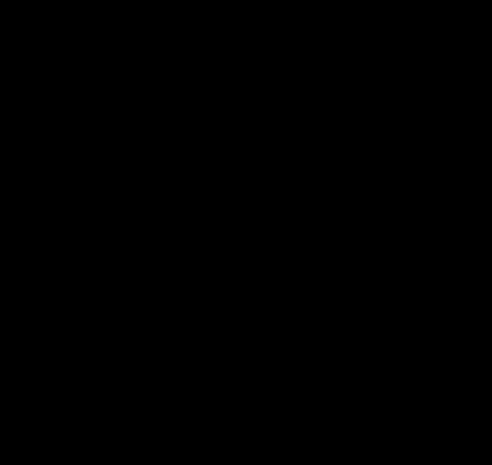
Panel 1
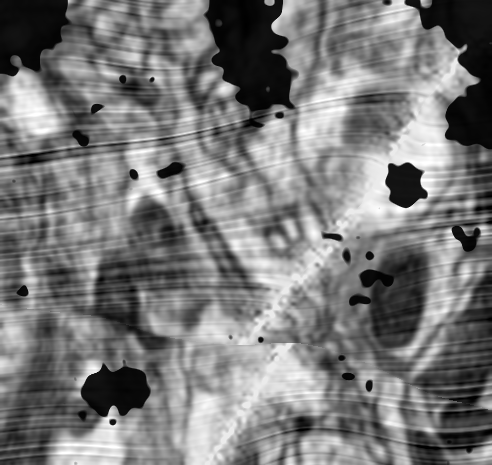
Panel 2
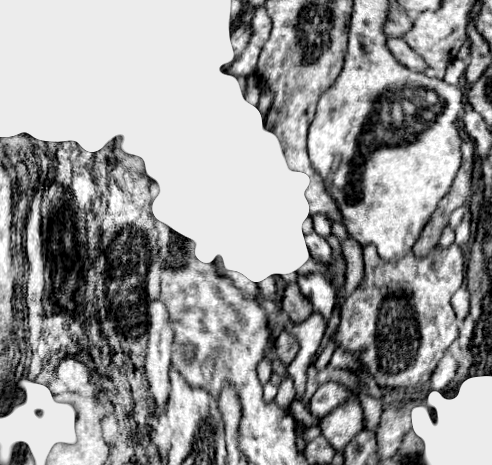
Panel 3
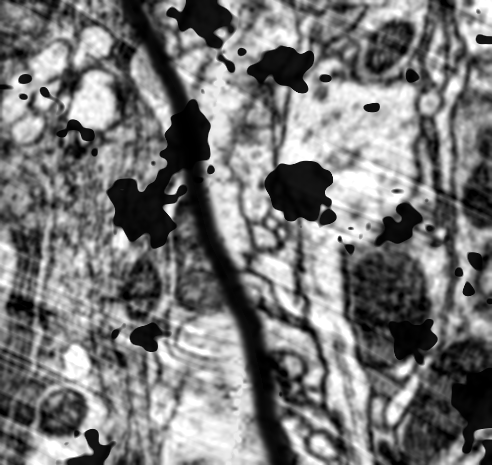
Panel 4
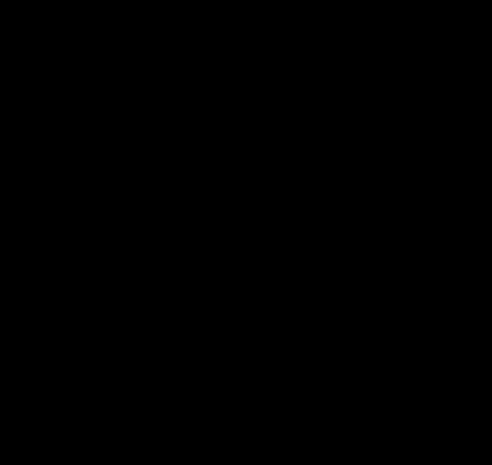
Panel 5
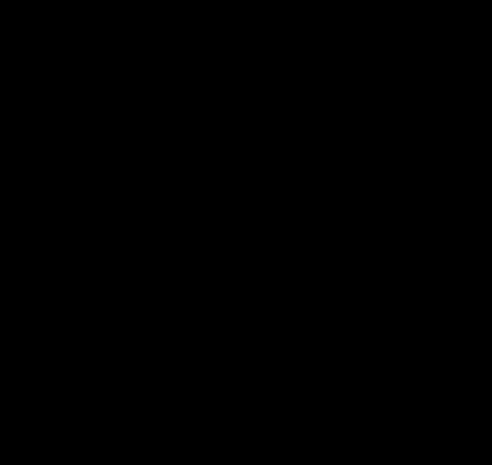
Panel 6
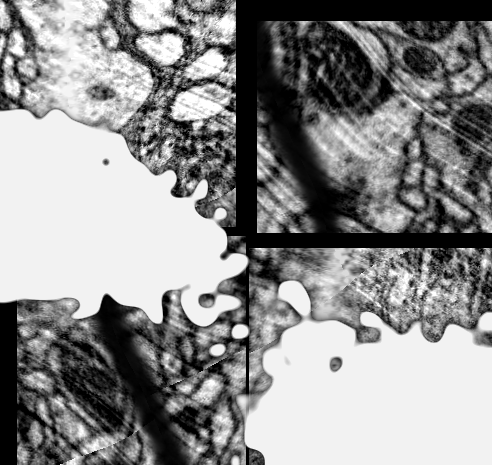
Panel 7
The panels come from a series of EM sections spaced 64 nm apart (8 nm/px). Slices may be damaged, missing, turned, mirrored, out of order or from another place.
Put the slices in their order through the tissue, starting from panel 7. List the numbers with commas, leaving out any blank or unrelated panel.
7, 4, 2, 3

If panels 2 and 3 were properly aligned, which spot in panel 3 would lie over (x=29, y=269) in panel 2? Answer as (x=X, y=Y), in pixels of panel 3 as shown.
(x=32, y=251)

